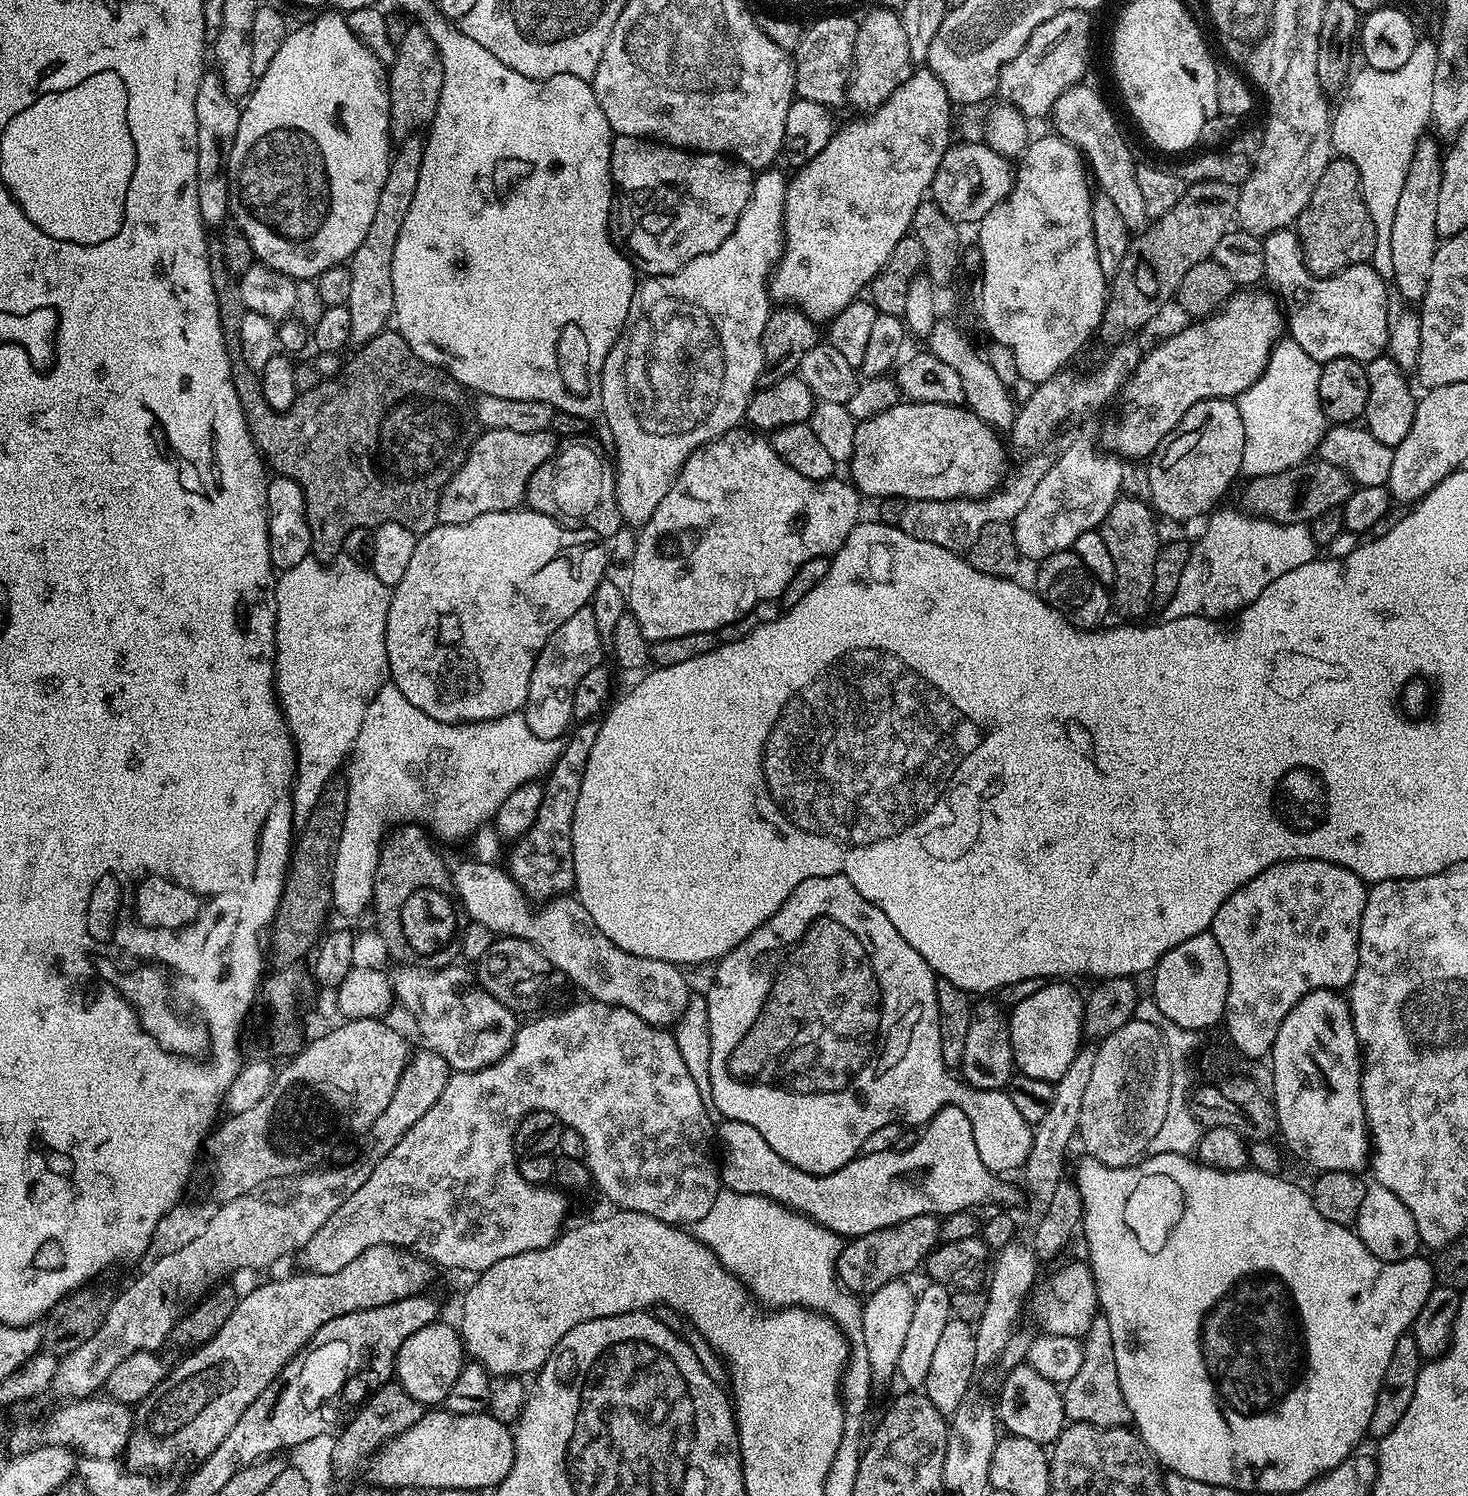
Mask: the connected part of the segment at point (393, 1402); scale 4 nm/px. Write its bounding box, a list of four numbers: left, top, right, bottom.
[333,1382,426,1480]

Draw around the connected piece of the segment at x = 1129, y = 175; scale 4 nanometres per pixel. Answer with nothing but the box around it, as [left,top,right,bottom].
[1050,82,1150,229]

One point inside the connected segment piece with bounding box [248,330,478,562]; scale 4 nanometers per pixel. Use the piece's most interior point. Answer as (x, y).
(356, 469)

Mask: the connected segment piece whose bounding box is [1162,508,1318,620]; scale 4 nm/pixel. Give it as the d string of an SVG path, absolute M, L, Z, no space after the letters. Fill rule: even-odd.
M1216 510L1207 517L1208 525L1200 541L1191 545L1182 578L1178 578L1178 590L1174 590L1174 598L1163 605L1164 620L1187 616L1231 617L1250 606L1274 578L1282 578L1286 570L1298 570L1298 566L1306 566L1306 562L1317 559L1318 546L1307 523L1279 524L1235 510Z

